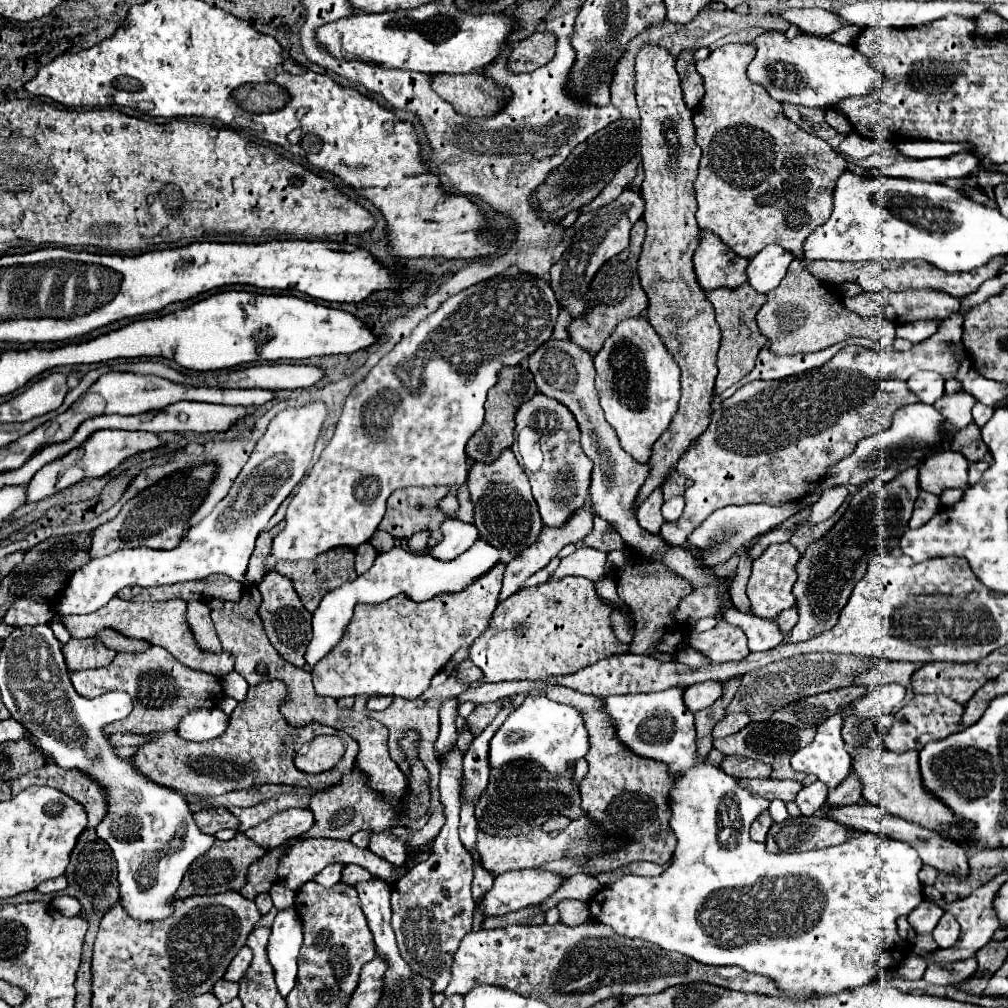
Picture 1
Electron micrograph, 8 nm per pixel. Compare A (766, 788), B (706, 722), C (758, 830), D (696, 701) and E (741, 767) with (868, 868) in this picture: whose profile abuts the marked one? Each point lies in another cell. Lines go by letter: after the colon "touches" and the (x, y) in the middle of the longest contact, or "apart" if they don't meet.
A: touches (759, 795)
B: touches (695, 739)
C: touches (754, 820)
D: touches (684, 703)
E: touches (727, 773)

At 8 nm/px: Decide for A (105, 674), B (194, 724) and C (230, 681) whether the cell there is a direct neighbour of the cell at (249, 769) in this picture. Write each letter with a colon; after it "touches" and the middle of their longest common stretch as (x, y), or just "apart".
A: touches (160, 730)
B: touches (207, 739)
C: touches (245, 695)

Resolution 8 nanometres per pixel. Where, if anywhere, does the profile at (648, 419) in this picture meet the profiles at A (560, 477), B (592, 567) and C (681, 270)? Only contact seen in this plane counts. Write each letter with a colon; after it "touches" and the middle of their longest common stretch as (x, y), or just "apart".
A: apart
B: apart
C: touches (680, 383)

